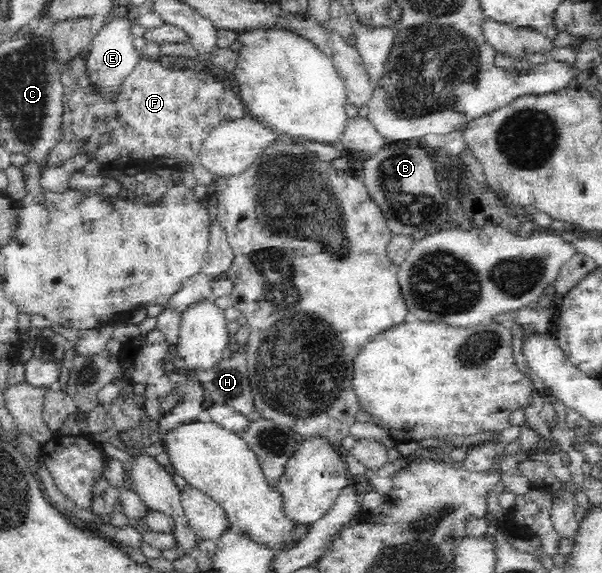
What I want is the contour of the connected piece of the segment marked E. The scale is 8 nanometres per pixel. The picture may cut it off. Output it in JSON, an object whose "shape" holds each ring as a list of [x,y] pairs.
{"shape":[[[124,16],[106,20],[105,25],[90,44],[90,52],[86,58],[88,77],[102,94],[114,94],[117,86],[132,72],[141,59],[140,51],[132,43],[134,42],[132,32],[130,32],[132,25],[129,17],[124,18]]]}

